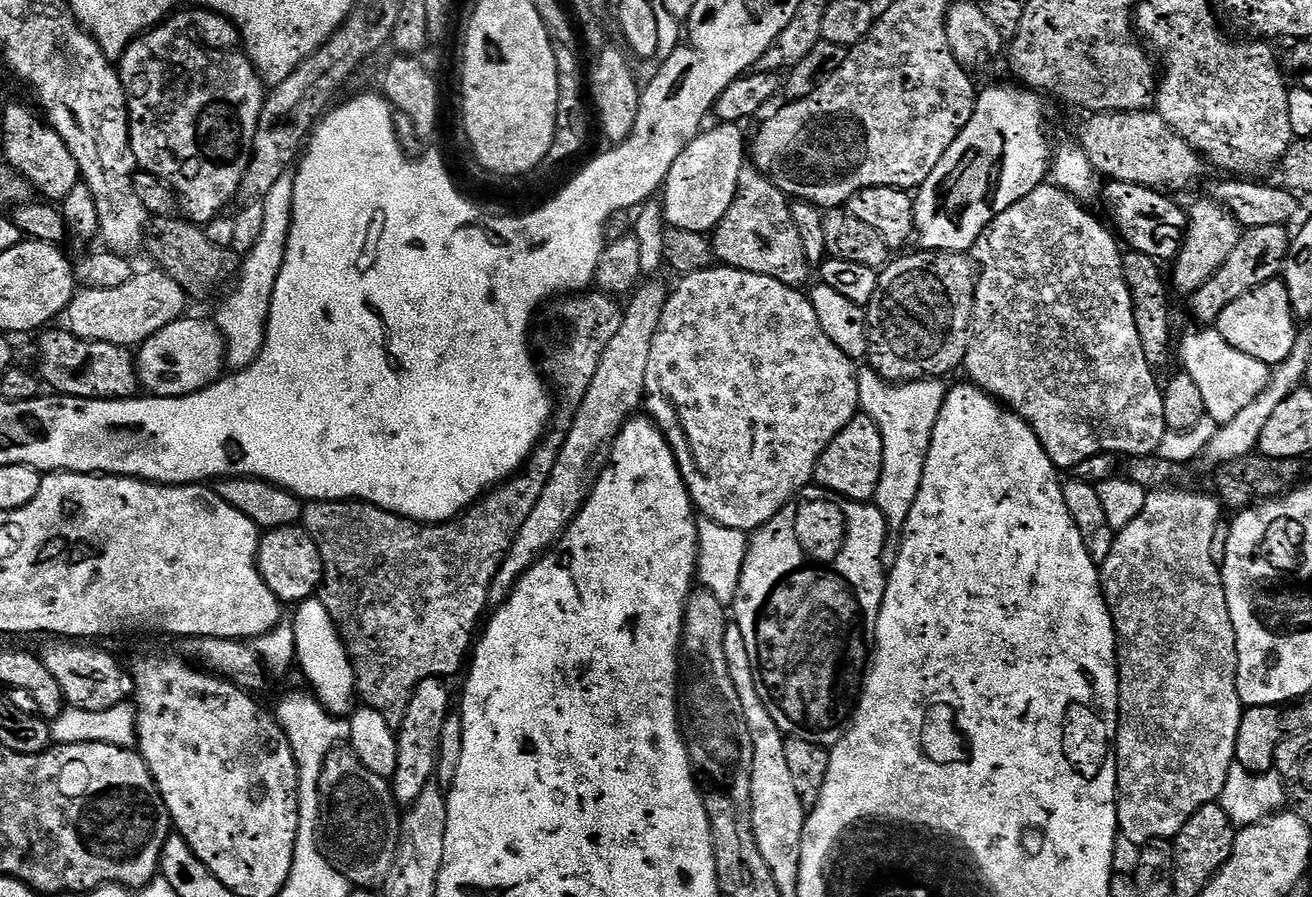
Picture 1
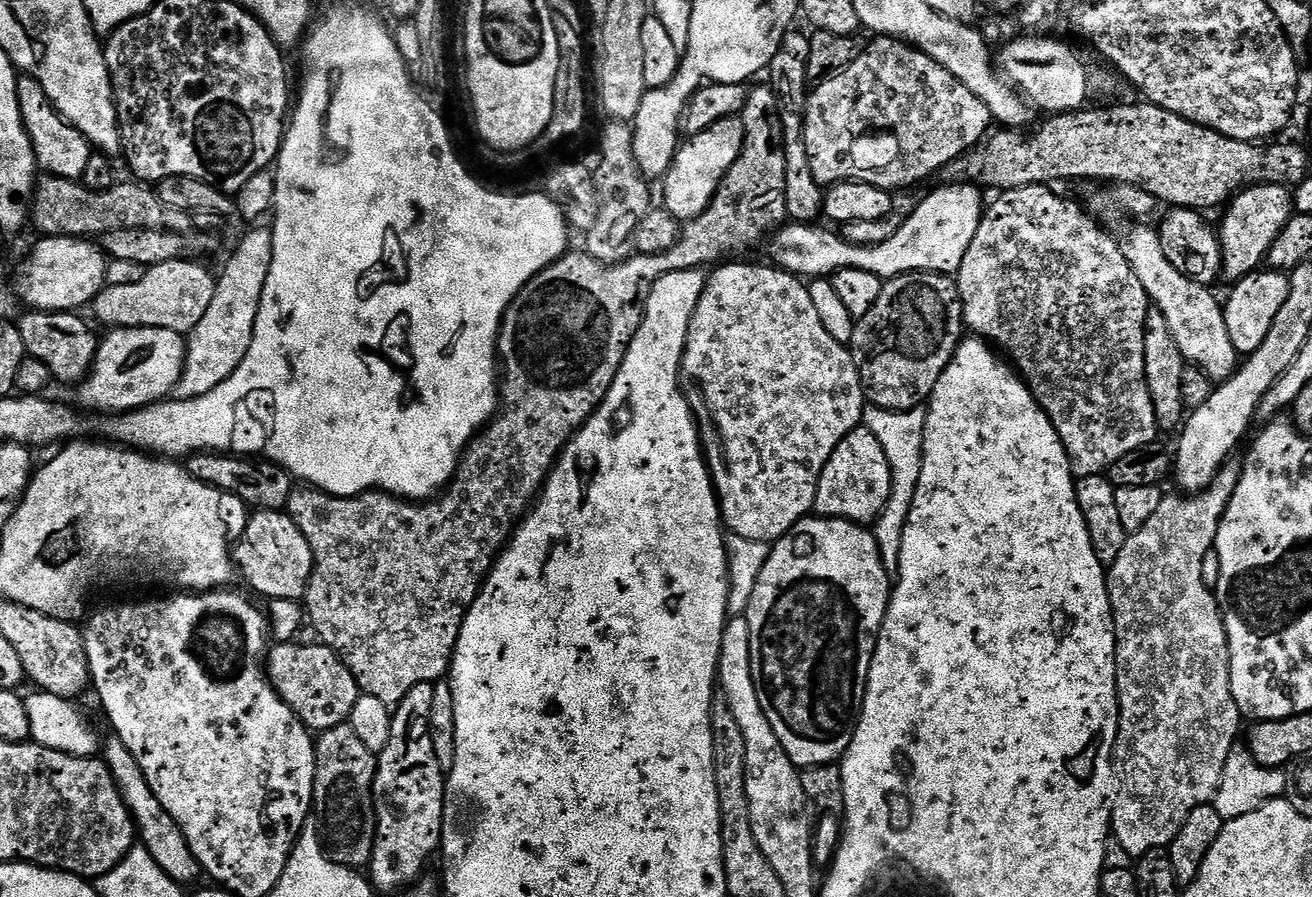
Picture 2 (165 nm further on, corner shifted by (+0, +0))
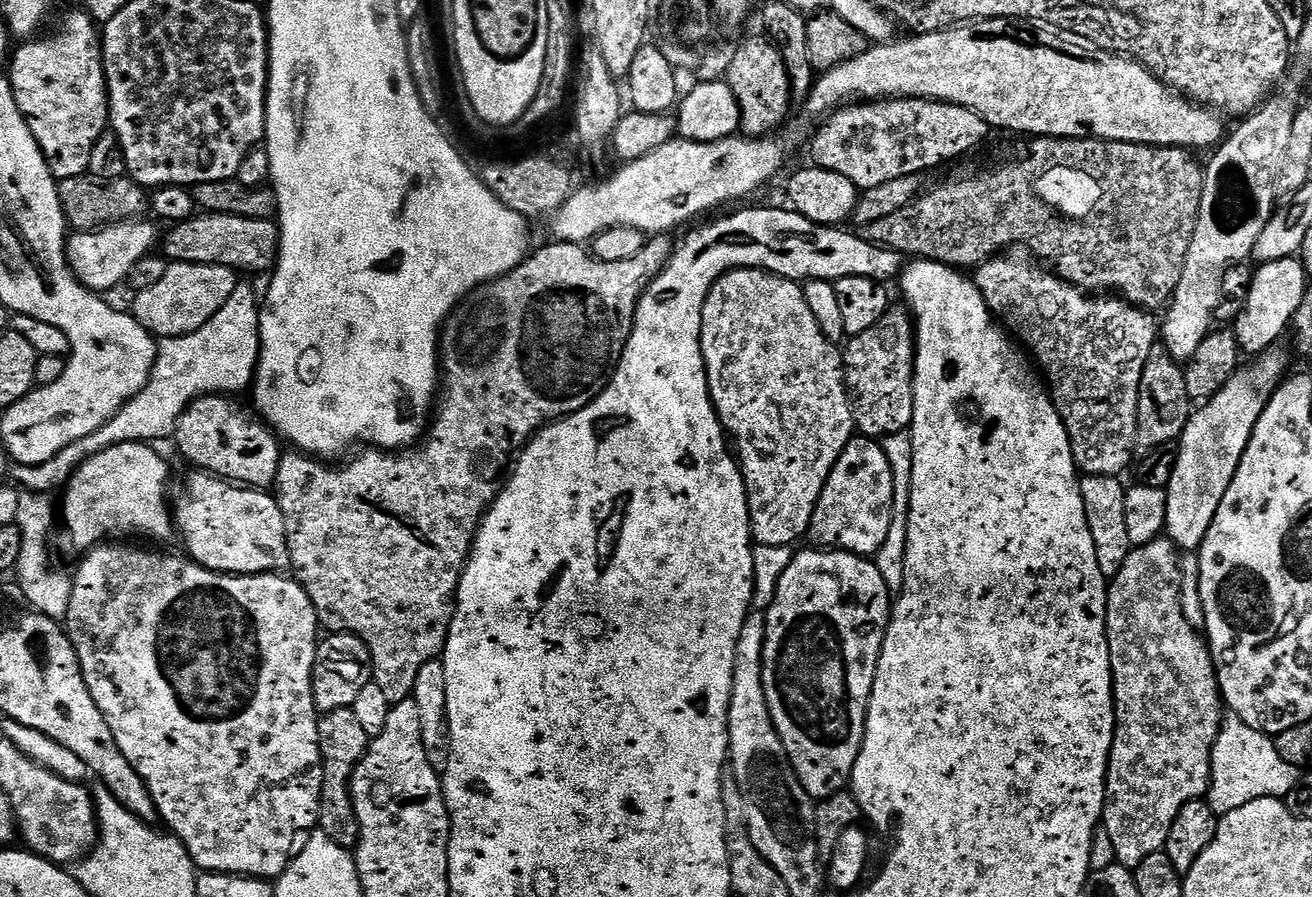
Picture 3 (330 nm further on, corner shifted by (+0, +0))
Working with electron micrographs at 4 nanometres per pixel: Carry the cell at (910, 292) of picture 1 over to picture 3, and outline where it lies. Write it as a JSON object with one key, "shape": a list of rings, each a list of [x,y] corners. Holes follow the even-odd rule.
{"shape":[[[889,307],[882,318],[870,330],[851,337],[847,341],[848,349],[843,349],[844,378],[848,385],[848,395],[852,402],[852,419],[859,435],[883,438],[911,429],[914,418],[914,386],[912,381],[916,374],[916,330],[914,317],[907,307]]]}

